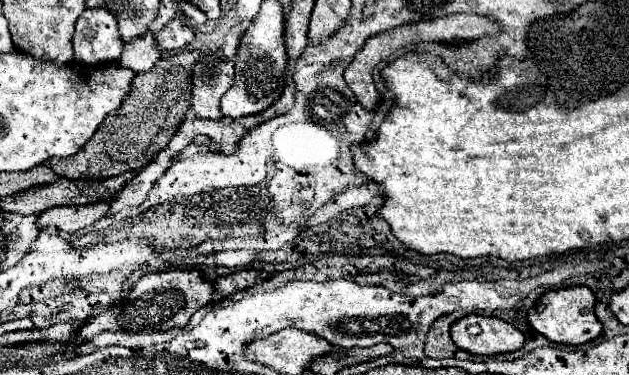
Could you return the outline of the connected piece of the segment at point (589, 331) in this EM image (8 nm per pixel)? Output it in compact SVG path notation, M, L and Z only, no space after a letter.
M569 286L561 290L545 292L531 308L529 308L529 324L533 330L549 338L551 342L561 344L585 344L601 334L601 322L595 316L595 296L587 286Z

